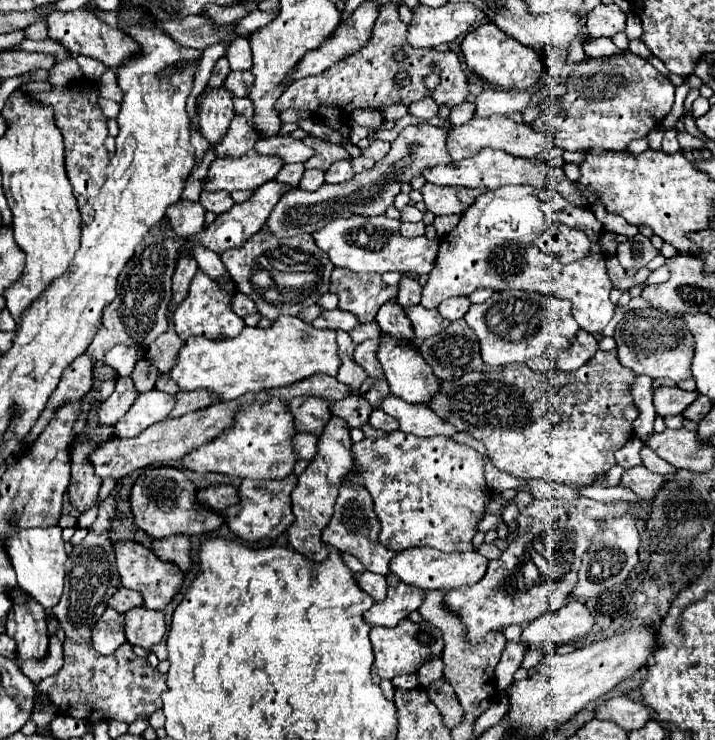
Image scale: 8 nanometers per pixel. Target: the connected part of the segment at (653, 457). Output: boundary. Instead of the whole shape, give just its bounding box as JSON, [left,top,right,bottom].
[641,448,673,474]

